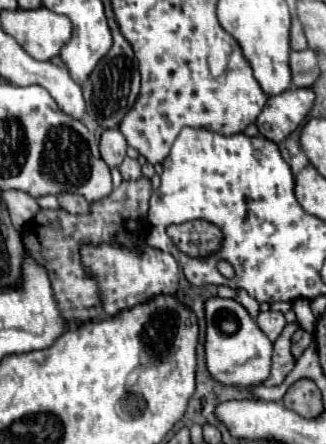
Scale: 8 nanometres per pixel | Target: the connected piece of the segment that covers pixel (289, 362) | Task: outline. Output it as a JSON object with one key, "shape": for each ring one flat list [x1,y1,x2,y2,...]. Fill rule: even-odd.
{"shape":[[291,323,283,329,279,339,273,343,273,359,271,359,271,373,263,385,281,385,285,375,295,367,295,359,291,355,291,335,295,333,297,323]]}

